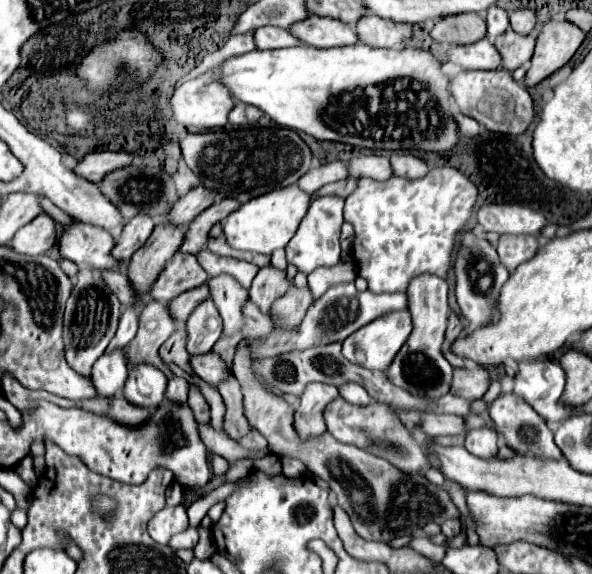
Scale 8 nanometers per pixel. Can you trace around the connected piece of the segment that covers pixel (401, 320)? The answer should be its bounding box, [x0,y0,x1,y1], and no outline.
[342,310,412,370]

